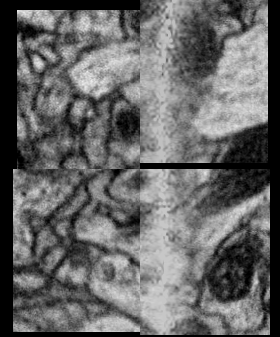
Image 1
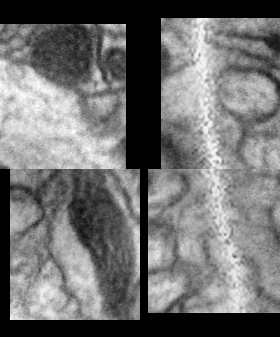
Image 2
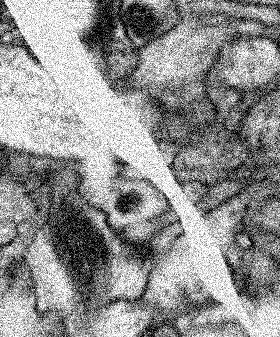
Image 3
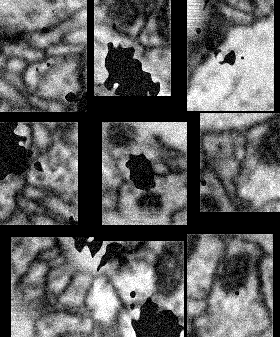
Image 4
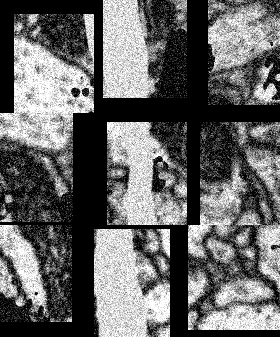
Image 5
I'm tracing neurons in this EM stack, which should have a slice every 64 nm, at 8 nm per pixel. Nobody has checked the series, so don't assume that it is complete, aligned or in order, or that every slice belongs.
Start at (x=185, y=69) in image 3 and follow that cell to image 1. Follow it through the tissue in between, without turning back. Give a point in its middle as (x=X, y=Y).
(x=141, y=79)

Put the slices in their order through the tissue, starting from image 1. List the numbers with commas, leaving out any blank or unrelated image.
1, 4, 3, 2, 5

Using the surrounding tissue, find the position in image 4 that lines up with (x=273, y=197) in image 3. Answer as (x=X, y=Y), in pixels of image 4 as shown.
(x=6, y=220)

